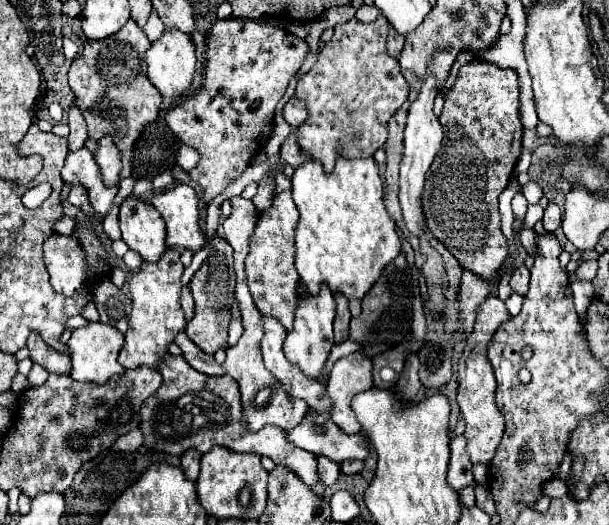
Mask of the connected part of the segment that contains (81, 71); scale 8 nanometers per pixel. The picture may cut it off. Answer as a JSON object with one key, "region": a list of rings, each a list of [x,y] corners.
{"region":[[[129,20],[115,36],[109,36],[107,40],[87,40],[81,56],[73,60],[69,68],[69,86],[85,116],[89,138],[99,140],[103,136],[111,136],[121,150],[121,178],[131,174],[133,142],[139,138],[145,124],[157,118],[163,100],[157,88],[147,80],[147,70],[143,64],[147,44],[149,38],[145,36],[143,28],[135,20]]]}

